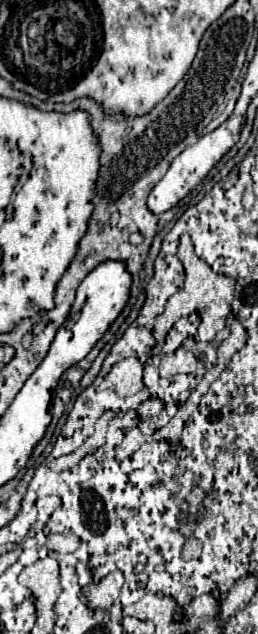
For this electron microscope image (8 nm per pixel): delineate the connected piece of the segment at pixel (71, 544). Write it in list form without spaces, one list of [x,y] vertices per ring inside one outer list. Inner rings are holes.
[[[72,533],[50,534],[46,541],[48,549],[56,552],[74,552],[80,546],[80,539]]]

